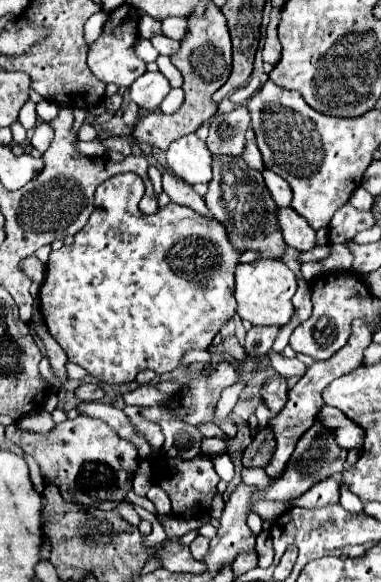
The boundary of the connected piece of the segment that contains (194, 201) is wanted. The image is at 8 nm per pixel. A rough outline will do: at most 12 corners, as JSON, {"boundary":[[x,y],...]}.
{"boundary":[[165,172],[163,190],[171,202],[213,218],[203,198],[181,178]]}

